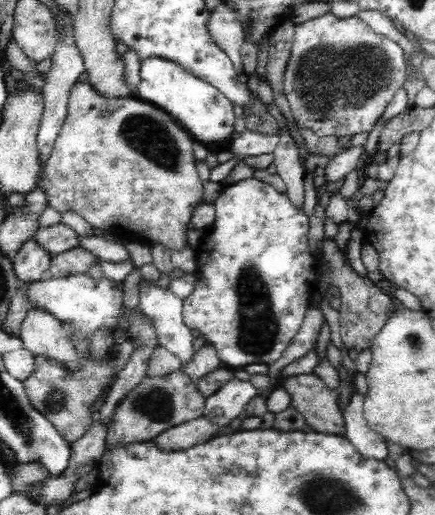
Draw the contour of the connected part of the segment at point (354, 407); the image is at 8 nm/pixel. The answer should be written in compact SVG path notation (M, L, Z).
M358 391L352 393L349 403L344 407L343 419L345 424L343 436L363 457L383 461L388 456L384 438L370 428L364 419L364 395Z

